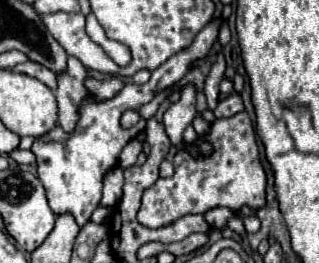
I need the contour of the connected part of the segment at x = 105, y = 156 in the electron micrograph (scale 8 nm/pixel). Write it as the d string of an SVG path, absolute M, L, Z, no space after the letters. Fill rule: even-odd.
M213 19L209 25L205 25L201 29L201 33L195 37L193 45L187 47L185 51L173 55L161 67L157 67L145 85L127 83L115 97L111 97L107 101L97 101L97 99L93 99L93 95L87 95L87 99L79 105L79 121L71 133L65 133L57 125L49 133L35 137L31 151L35 153L35 159L37 159L37 175L39 175L43 187L47 191L47 201L49 201L49 207L53 209L55 215L69 211L77 219L79 227L83 227L89 221L89 215L95 211L95 207L101 199L105 173L119 163L121 149L131 139L135 139L147 125L147 121L141 119L135 127L123 129L119 125L119 117L127 109L139 109L141 105L149 103L155 97L155 93L177 83L187 73L187 69L193 61L207 55L211 45L217 41L219 25L221 25L221 19Z

